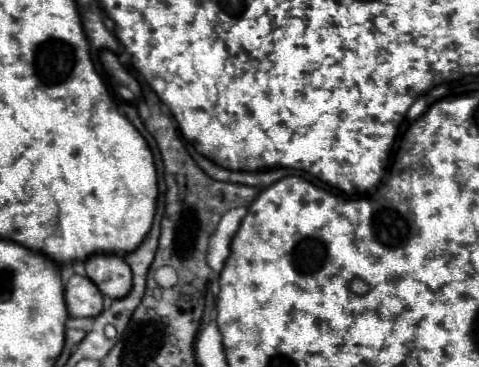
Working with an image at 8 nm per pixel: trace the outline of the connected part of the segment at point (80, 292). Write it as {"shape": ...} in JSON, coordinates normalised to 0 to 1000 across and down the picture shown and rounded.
{"shape":[[[152,747],[136,779],[136,823],[144,861],[182,866],[203,861],[215,845],[215,801],[207,785],[182,757]]]}

